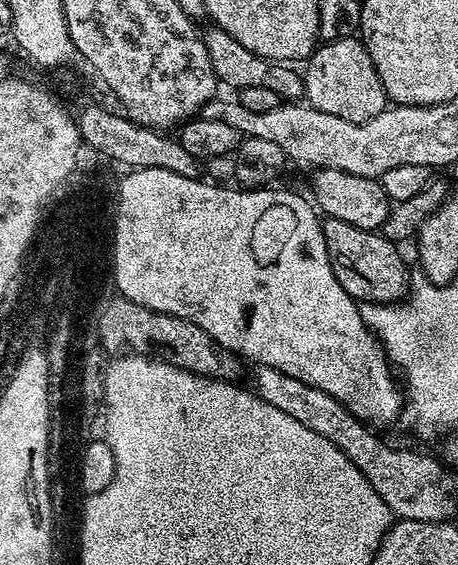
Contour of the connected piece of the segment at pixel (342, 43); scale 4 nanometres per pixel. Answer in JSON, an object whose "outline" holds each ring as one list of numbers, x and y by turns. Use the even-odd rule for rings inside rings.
{"outline":[[351,36,331,40,314,48,304,65,303,79,304,99,309,107,323,110,323,114,335,114,335,118,343,118,343,122,362,124,375,118,375,114,387,106,383,82,375,70,375,62,371,62,371,54,367,54,360,39]]}

